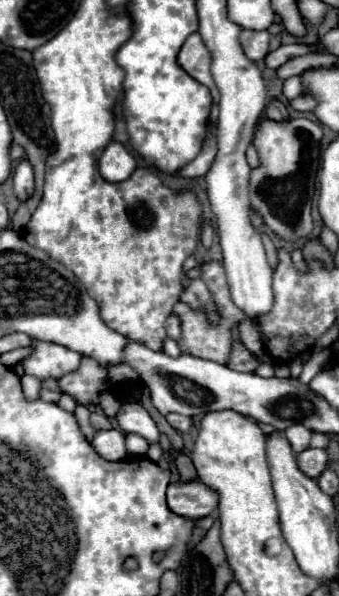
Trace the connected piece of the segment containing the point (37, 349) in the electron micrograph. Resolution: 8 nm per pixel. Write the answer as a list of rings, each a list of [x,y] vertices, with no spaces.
[[[31,341],[31,353],[21,361],[25,373],[37,379],[57,379],[77,369],[81,355],[49,341]]]

